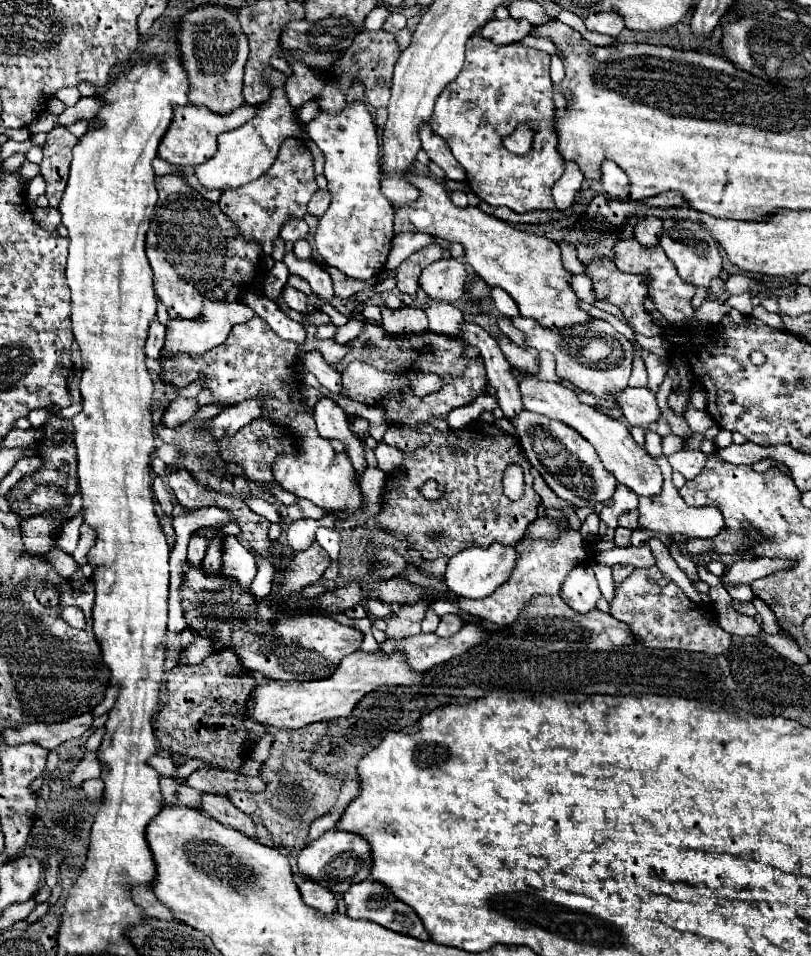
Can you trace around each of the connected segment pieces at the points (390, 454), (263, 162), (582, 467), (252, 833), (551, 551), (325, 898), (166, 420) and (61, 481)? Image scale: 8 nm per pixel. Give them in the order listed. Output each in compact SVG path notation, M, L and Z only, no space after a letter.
M380 442L380 444L376 446L374 454L376 454L378 468L380 468L382 472L386 472L386 474L388 474L388 472L394 472L394 470L402 464L402 450L392 448L392 446L388 446L386 442Z
M266 68L264 80L268 80L266 84L270 88L271 97L258 107L254 120L220 134L218 152L206 164L196 166L196 176L208 190L238 188L260 178L274 164L284 138L300 138L300 122L296 110L286 98L286 76L280 70Z
M528 410L518 414L518 418L506 420L516 428L520 436L520 446L528 462L540 472L540 476L550 486L550 490L554 490L556 496L578 508L594 506L594 502L606 502L608 498L612 498L616 488L614 476L604 470L592 444L584 440L574 428Z
M204 794L202 796L202 812L212 816L216 822L234 828L250 838L256 838L256 828L254 822L250 820L248 814L238 810L226 796L214 796L214 794Z
M570 530L568 534L562 534L562 538L556 544L542 544L542 540L538 540L538 542L526 540L522 546L518 546L518 550L520 550L520 558L516 562L512 576L502 586L498 586L498 590L494 590L492 596L482 598L482 600L460 598L460 604L454 604L452 600L442 598L442 600L432 602L430 608L436 610L438 616L444 616L448 612L450 614L464 614L466 612L466 614L476 616L480 620L490 620L498 626L508 626L518 618L520 608L524 608L532 596L536 596L536 594L560 594L560 586L562 586L562 580L566 578L566 574L574 566L578 566L580 562L590 560L594 554L592 548L584 548L584 540L582 540L578 530Z
M304 880L298 884L298 890L300 890L300 896L302 900L320 910L322 914L332 914L336 912L336 898L330 890L326 890L324 886L318 886L318 882L310 882L310 880Z
M176 398L166 406L160 422L164 426L168 426L168 428L176 428L176 426L188 422L194 416L196 410L198 410L196 400L192 400L192 398Z
M64 442L60 446L42 446L42 460L44 460L44 466L42 470L34 472L34 474L28 474L24 476L14 488L12 488L12 494L14 494L14 508L22 504L24 496L32 494L34 492L34 486L38 484L56 484L60 486L68 498L72 498L72 494L76 492L78 486L77 480L77 459L76 450L70 442Z

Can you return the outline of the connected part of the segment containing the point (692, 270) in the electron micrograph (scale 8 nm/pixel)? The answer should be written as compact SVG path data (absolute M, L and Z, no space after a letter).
M662 216L660 248L676 264L682 280L692 282L698 288L710 286L710 280L720 276L720 270L722 270L722 258L718 254L718 246L710 236L712 236L710 230L700 222L686 220L686 218L674 218L674 216Z

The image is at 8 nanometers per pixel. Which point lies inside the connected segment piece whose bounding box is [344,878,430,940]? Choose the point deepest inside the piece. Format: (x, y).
(369, 900)

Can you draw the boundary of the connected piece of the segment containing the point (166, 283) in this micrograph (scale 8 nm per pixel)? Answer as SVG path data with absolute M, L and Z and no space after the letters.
M182 174L156 176L158 202L154 208L154 222L146 234L146 254L154 272L154 290L156 296L166 304L170 318L198 318L204 300L222 300L232 286L250 288L256 280L260 268L262 248L258 242L246 242L234 222L220 212L218 204L206 200L196 192Z

